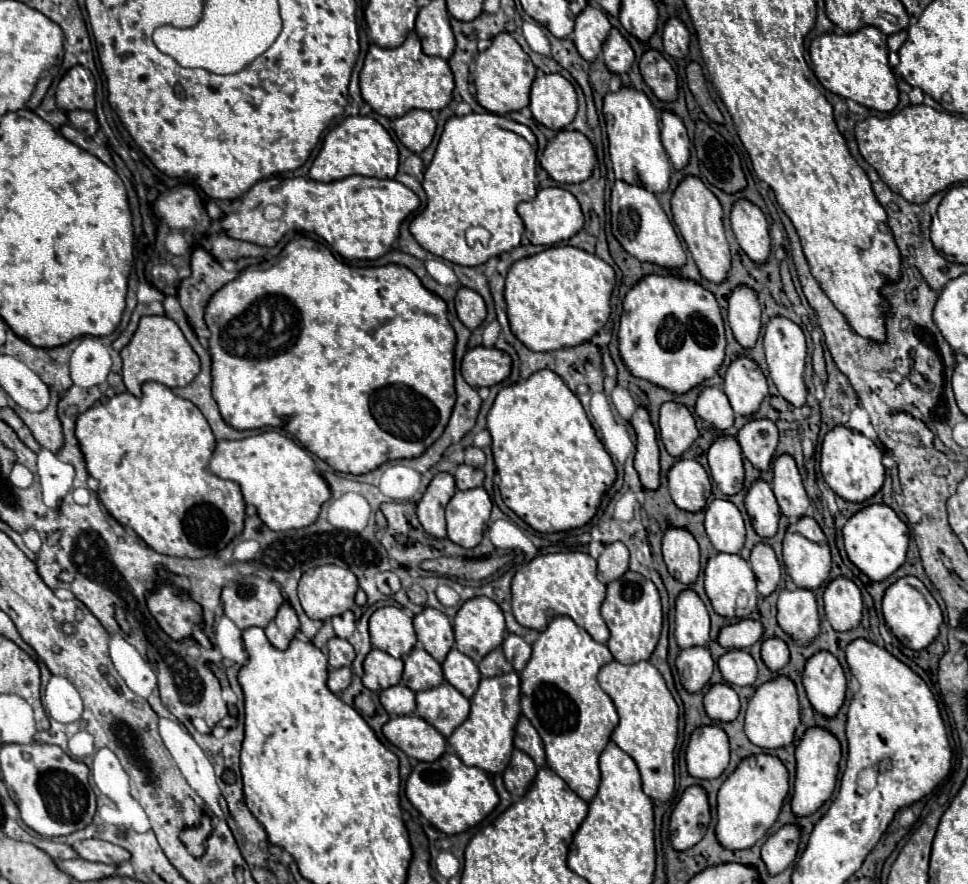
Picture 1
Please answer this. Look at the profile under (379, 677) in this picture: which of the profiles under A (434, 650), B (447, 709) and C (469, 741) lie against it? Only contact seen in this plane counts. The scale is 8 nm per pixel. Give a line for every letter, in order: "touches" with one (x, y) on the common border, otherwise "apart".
A: apart
B: apart
C: apart

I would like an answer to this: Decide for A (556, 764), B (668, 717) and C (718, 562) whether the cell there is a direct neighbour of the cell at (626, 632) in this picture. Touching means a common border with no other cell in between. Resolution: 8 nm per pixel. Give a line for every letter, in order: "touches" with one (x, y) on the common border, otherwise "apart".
A: touches (609, 651)
B: touches (629, 663)
C: apart

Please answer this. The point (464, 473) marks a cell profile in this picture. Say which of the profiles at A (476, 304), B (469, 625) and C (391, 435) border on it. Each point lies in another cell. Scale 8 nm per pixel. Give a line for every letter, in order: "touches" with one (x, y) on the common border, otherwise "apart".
A: apart
B: apart
C: apart

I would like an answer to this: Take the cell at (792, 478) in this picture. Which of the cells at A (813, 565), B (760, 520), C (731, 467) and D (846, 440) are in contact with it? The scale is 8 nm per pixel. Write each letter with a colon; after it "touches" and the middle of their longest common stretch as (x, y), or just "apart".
A: touches (800, 517)
B: touches (775, 497)
C: apart
D: apart

